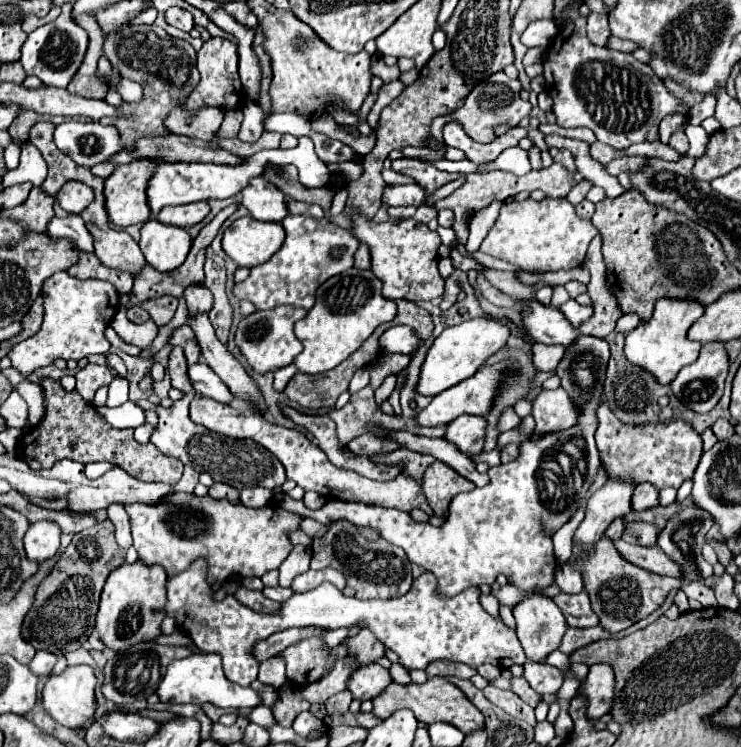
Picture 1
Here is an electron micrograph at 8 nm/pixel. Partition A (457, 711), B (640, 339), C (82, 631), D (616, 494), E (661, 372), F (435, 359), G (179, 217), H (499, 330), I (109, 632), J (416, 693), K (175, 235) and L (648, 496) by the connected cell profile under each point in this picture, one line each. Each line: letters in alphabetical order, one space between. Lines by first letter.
A J
B E
C
D
F H
G
I
K
L

